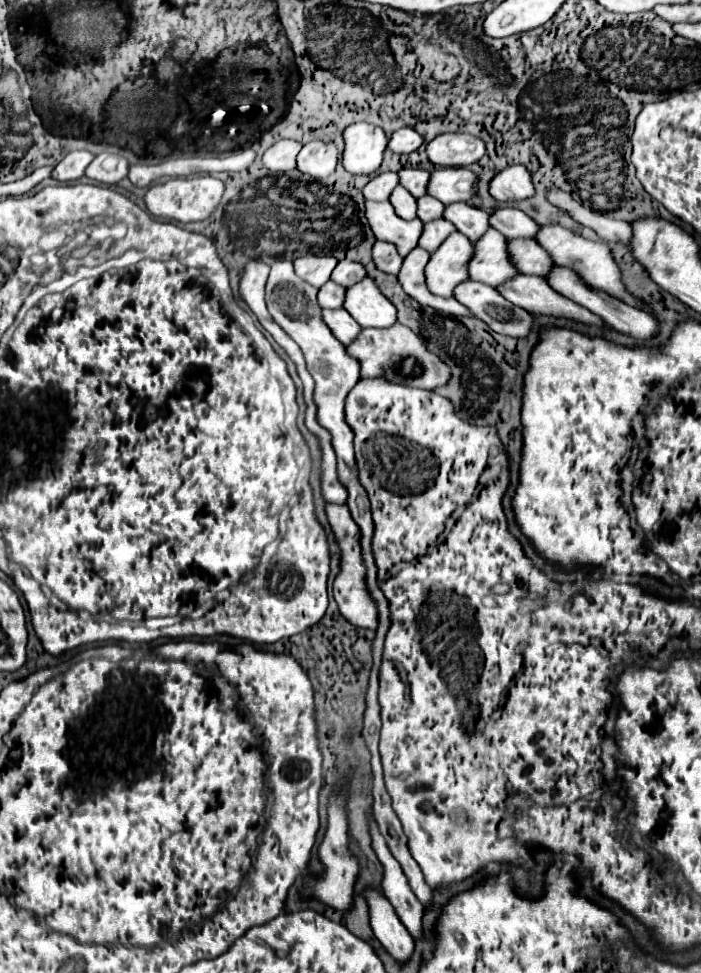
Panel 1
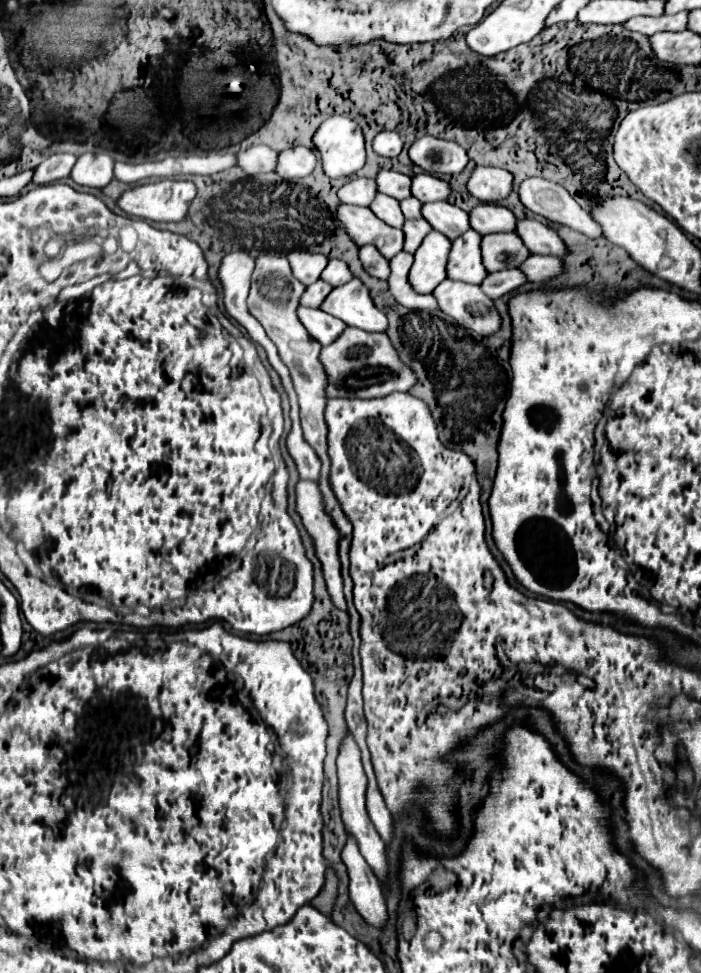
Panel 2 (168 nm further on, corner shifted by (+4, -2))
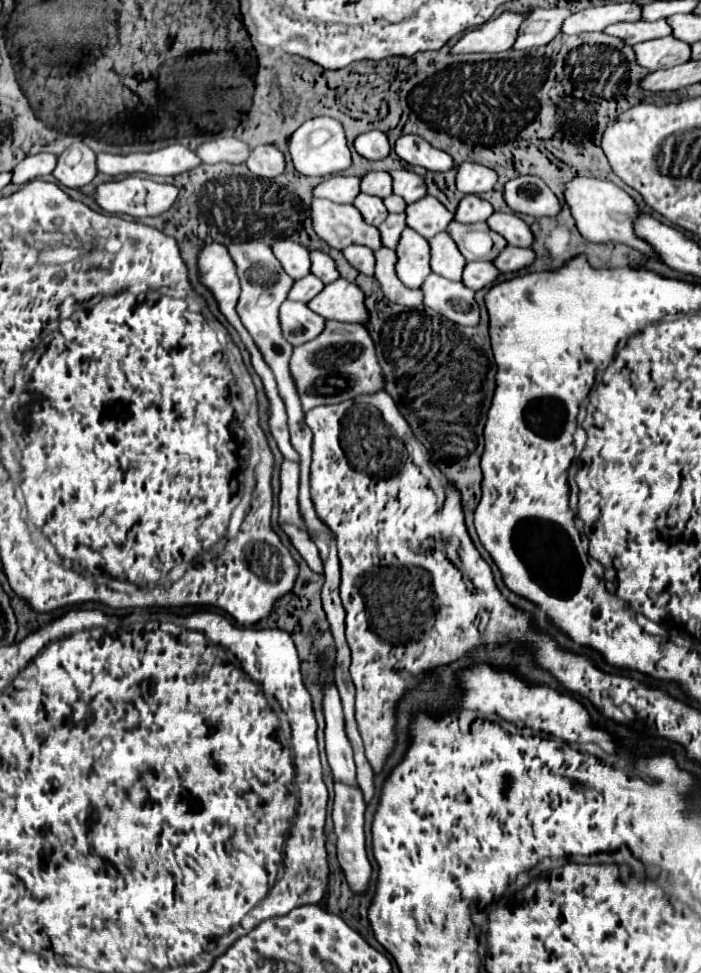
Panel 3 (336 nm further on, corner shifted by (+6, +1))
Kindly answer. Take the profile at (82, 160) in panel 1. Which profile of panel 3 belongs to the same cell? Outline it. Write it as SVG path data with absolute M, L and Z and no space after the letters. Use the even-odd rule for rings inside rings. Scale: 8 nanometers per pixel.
M38 153L38 155L30 155L30 157L22 159L12 169L12 183L24 185L32 179L50 175L54 171L54 161L56 161L56 155L50 155L50 153Z

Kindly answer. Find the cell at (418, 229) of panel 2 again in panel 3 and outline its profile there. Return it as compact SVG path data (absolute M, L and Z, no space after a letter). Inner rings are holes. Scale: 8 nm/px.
M402 213L398 215L388 215L386 221L382 225L378 225L378 231L380 231L380 239L382 239L382 245L388 247L388 249L396 249L398 245L398 237L402 233L402 229L406 229L406 217L402 217Z

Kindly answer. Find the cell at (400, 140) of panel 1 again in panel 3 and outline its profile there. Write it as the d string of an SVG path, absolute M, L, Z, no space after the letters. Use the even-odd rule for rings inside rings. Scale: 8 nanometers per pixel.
M368 131L354 139L354 149L364 159L384 159L390 153L388 137L382 131Z

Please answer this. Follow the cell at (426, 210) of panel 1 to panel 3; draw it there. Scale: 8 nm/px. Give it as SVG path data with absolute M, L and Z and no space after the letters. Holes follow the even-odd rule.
M388 195L388 197L384 197L382 201L384 201L388 213L404 213L404 209L406 209L406 203L404 203L402 197L398 197L398 195Z

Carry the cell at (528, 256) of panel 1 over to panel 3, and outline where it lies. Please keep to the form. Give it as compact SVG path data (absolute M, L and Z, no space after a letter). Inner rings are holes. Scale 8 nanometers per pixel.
M450 221L446 233L456 243L458 251L466 261L492 261L504 247L504 237L498 237L486 223L464 225L458 221Z

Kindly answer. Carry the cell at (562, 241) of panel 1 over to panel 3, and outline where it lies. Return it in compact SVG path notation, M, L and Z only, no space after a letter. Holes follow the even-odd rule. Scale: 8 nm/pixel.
M492 213L486 223L512 247L530 247L534 241L528 225L516 213Z

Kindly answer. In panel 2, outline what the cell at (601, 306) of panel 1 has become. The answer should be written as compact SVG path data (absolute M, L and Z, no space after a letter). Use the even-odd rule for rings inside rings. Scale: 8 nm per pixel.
M532 254L522 266L520 270L528 276L530 282L548 282L556 276L560 276L564 272L564 262L556 256L536 256Z

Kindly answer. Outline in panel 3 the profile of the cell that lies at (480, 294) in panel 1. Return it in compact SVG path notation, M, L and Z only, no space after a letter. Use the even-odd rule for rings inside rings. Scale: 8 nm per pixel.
M434 273L422 283L424 305L440 313L442 317L458 325L476 325L480 319L478 305L474 301L474 291L466 289L462 283L446 281Z

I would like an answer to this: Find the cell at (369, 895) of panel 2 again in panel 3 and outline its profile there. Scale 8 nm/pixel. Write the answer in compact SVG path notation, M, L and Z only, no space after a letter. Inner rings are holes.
M334 781L334 809L332 809L332 821L334 821L334 835L336 835L336 849L338 849L338 861L346 873L346 879L352 887L352 891L362 893L368 889L370 883L370 861L366 857L364 849L364 797L362 791L354 785L346 785L340 781Z

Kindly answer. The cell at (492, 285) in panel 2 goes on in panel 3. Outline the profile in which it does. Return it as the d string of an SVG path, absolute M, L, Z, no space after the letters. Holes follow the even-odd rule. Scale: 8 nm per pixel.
M466 263L464 273L462 273L462 283L468 289L478 291L478 289L490 285L496 277L498 277L498 271L494 269L492 263Z

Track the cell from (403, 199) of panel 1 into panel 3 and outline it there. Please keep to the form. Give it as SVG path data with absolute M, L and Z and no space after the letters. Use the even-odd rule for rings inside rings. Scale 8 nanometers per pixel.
M360 193L356 199L354 199L354 203L352 203L360 213L362 213L362 217L364 217L364 221L368 223L368 225L374 225L374 227L378 227L384 219L386 219L386 207L382 205L382 199L380 197L370 197L370 195L364 195L364 193Z

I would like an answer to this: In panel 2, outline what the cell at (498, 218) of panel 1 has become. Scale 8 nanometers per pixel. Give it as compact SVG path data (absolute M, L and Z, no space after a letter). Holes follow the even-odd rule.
M480 204L470 212L470 226L482 236L496 232L516 232L516 222L516 216L500 204Z

